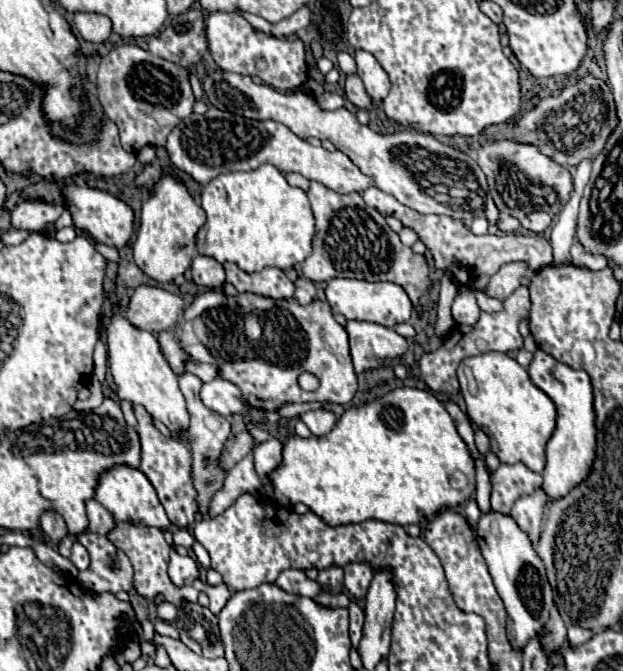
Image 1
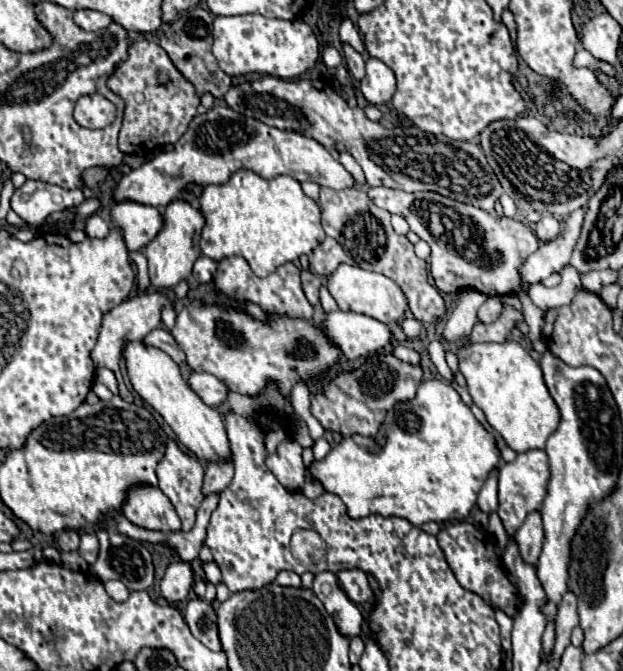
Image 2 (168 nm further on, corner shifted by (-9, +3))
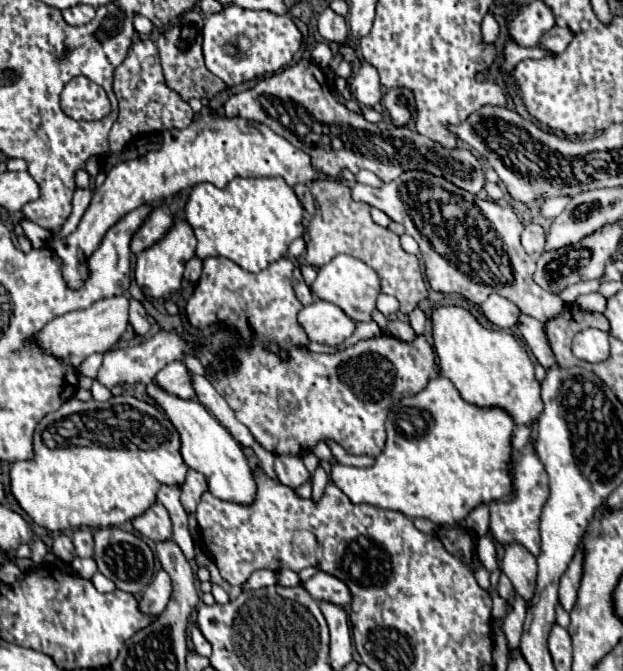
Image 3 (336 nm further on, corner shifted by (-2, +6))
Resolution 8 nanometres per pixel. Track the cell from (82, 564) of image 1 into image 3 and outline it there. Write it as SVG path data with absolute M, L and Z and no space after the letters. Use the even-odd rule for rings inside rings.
M76 528L74 536L72 536L72 542L74 542L76 554L80 558L92 556L92 552L94 552L94 540L92 540L92 532L88 528Z

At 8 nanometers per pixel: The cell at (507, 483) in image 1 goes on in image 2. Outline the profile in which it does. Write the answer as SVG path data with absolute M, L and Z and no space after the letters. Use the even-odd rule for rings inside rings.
M541 449L519 453L515 457L515 461L503 463L499 467L499 509L497 509L497 513L509 535L515 535L515 531L521 527L527 513L541 509L543 497L547 493L547 481L549 481L547 453Z

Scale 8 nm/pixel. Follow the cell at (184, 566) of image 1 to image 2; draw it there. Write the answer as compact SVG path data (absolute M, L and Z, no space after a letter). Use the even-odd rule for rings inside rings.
M187 561L171 563L161 581L161 595L171 603L179 603L179 601L187 599L191 587L193 587L191 563L187 563Z

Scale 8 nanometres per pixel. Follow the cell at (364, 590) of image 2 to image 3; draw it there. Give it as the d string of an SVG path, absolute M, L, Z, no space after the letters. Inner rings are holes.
M316 572L316 576L312 576L312 580L308 580L308 584L302 586L308 588L308 592L312 592L312 596L316 596L318 602L328 600L330 604L346 606L352 600L346 584L326 572Z

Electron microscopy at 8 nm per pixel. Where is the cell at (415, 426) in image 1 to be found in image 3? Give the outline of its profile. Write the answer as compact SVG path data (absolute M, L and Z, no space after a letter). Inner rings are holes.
M448 378L430 380L428 388L416 396L402 398L388 412L386 422L386 448L376 458L372 468L352 468L332 462L332 482L344 490L344 494L354 504L372 504L378 508L388 508L402 512L408 518L428 518L436 526L456 526L460 524L470 510L480 504L512 500L512 434L516 422L504 408L480 408L474 406L458 394L456 386Z

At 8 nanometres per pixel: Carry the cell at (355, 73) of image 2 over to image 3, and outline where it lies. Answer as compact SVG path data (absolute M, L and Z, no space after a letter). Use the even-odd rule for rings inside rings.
M326 8L322 12L322 16L318 18L318 32L326 38L326 40L332 40L336 44L342 44L346 42L348 38L348 24L346 24L346 18L336 14L332 8Z

